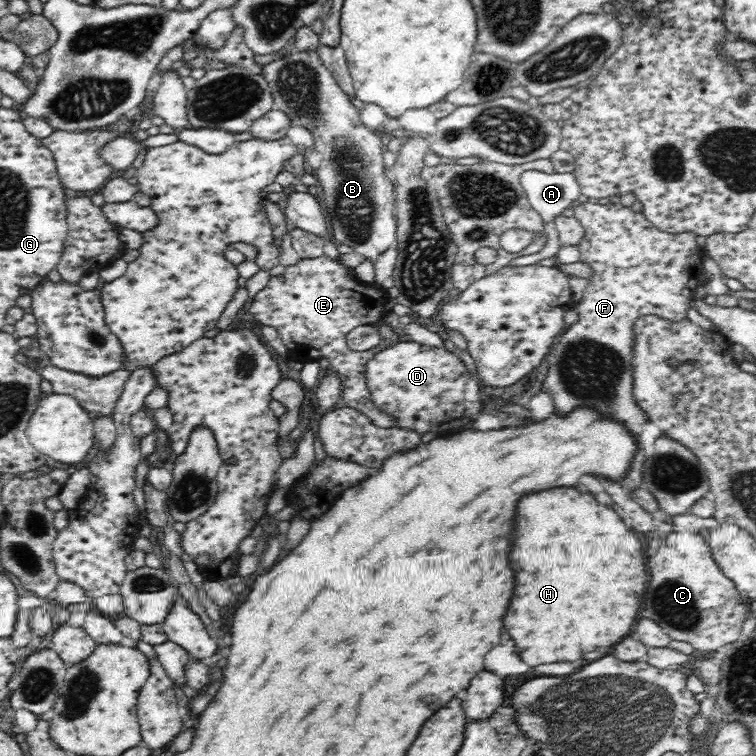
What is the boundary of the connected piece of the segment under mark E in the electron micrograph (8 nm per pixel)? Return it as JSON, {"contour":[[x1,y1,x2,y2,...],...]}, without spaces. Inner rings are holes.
{"contour":[[324,255,301,259,295,266,286,267,281,276,268,277,266,287,257,292,247,307,263,325,270,324,276,328,292,357,308,361,322,357,331,360,331,368,336,369,342,379,344,393,341,406,364,413,376,426,394,427,395,418,381,413,371,401,364,373,366,361,377,350,400,342,401,334,399,330,382,324,383,317,388,313,384,309,388,291,376,288,374,284,356,281,351,272,340,260,336,263],[363,324,378,325,383,342,370,350,356,352,347,345,347,335]]}

